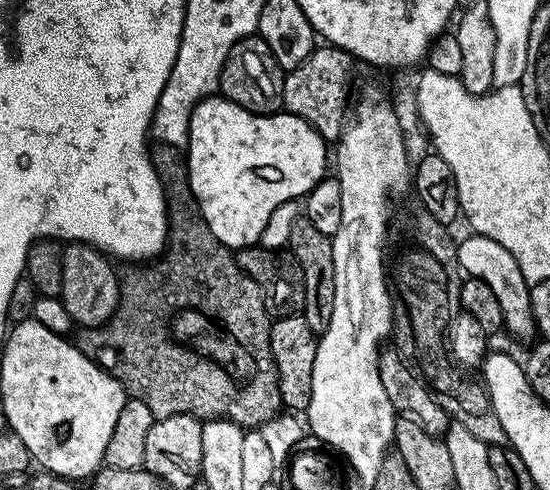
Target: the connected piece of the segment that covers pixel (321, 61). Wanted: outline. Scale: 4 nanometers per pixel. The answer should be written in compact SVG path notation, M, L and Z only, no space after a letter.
M323 44L309 54L307 61L288 71L285 76L282 107L288 113L297 115L305 122L311 123L326 142L337 141L345 127L347 120L345 76L349 62L351 63L350 57L345 51Z

